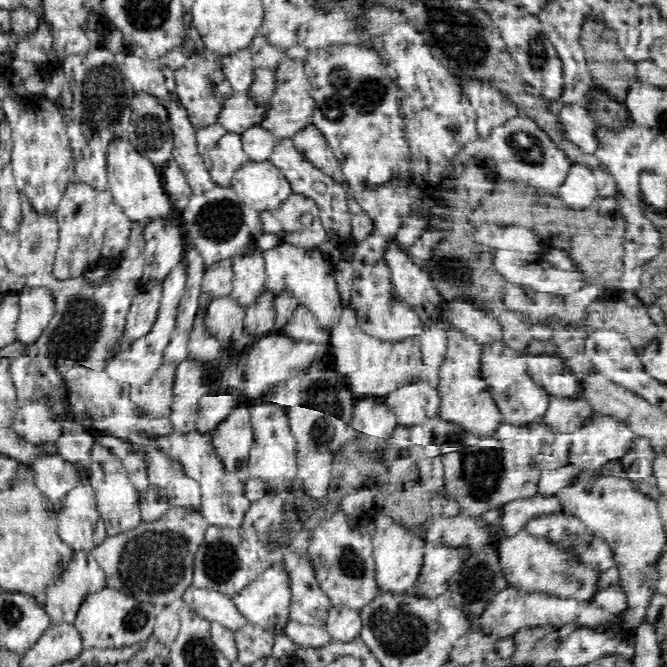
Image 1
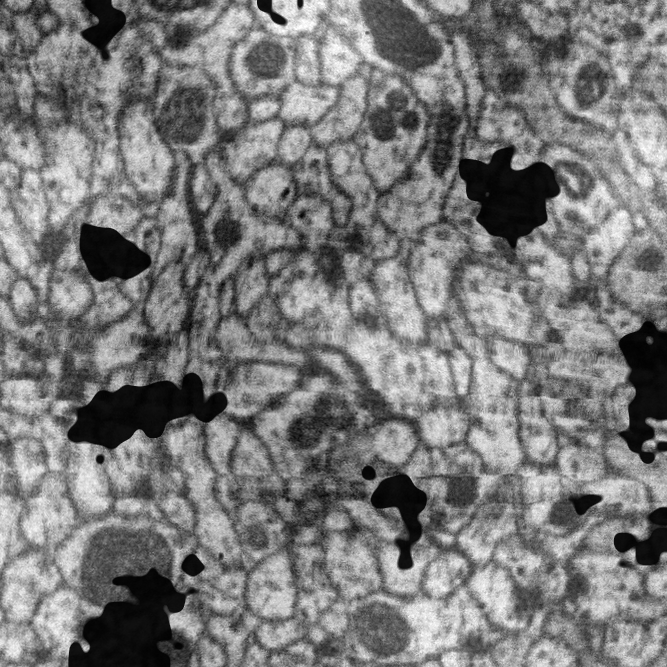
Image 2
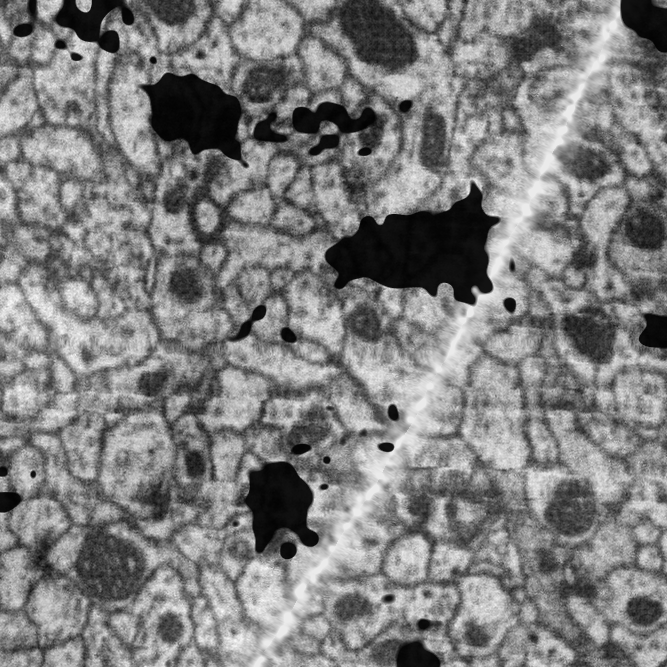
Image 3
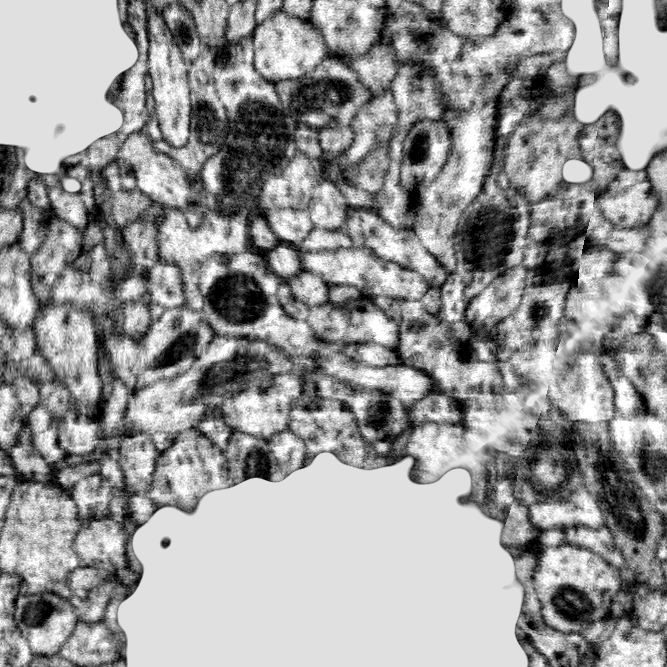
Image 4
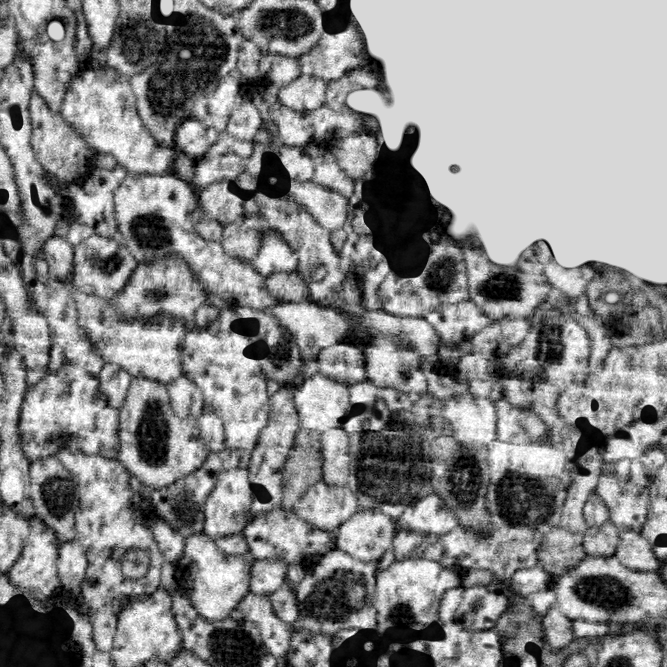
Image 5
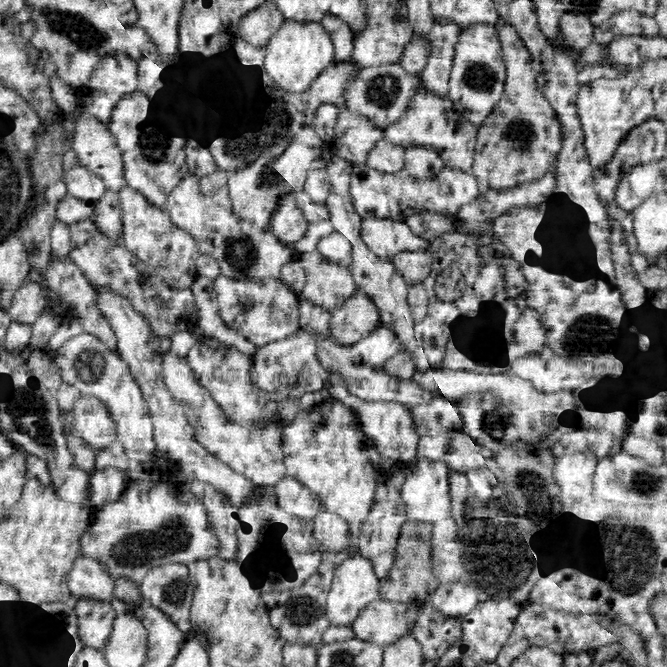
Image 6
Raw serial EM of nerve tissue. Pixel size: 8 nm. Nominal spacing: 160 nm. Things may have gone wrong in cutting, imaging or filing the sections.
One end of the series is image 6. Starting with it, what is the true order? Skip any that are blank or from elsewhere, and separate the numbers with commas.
6, 5, 4, 3, 2, 1

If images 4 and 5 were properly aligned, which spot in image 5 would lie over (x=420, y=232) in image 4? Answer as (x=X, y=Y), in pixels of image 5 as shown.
(x=339, y=155)

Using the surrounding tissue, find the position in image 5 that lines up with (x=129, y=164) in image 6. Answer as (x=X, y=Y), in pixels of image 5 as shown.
(x=29, y=59)

